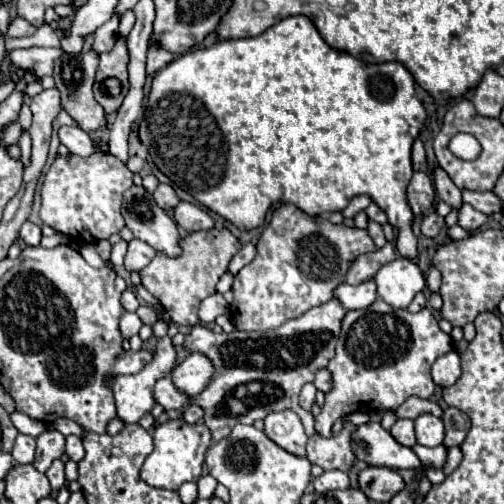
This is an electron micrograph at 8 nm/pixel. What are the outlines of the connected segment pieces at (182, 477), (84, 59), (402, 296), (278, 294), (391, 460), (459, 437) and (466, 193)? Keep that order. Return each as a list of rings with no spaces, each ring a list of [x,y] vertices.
[[[183,418],[169,420],[167,424],[159,424],[153,430],[153,442],[155,442],[155,448],[141,466],[141,478],[149,486],[179,490],[183,482],[199,480],[203,462],[205,462],[205,452],[211,446],[211,432],[207,432],[207,426],[203,422],[189,426]]]
[[[89,48],[77,56],[63,54],[59,60],[55,60],[55,68],[53,68],[53,78],[55,78],[55,84],[61,92],[63,110],[67,110],[71,114],[71,118],[79,124],[79,128],[85,132],[105,128],[105,112],[103,112],[103,108],[99,108],[99,104],[95,102],[93,92],[91,92],[97,66],[99,66],[99,54],[93,48]]]
[[[397,258],[375,274],[375,284],[381,300],[393,308],[407,308],[415,294],[425,288],[425,278],[417,264],[407,258]]]
[[[281,204],[257,242],[257,256],[235,276],[235,300],[231,304],[235,328],[271,330],[325,304],[345,280],[353,260],[373,250],[377,246],[367,230],[331,224],[319,216],[305,214],[293,204]]]
[[[365,422],[351,434],[351,450],[357,460],[369,466],[419,468],[421,462],[411,448],[401,446],[379,422]]]
[[[447,408],[441,416],[443,424],[445,424],[445,440],[443,440],[443,446],[451,448],[451,446],[459,446],[467,432],[469,432],[469,416],[457,408]]]
[[[461,190],[461,198],[465,204],[471,204],[475,210],[483,214],[493,214],[501,212],[503,202],[493,194],[493,192],[473,192],[473,190]]]

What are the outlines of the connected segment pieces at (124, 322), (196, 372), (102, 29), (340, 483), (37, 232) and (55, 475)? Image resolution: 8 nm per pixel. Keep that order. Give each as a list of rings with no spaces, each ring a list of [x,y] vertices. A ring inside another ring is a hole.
[[[125,312],[121,316],[121,320],[119,320],[119,330],[121,330],[121,336],[125,340],[129,340],[131,336],[135,336],[141,326],[143,326],[143,322],[139,320],[139,316],[135,312]]]
[[[189,354],[179,368],[175,366],[171,372],[171,380],[175,384],[175,388],[185,394],[185,396],[195,396],[195,392],[203,390],[203,384],[207,384],[207,380],[211,380],[211,372],[215,372],[215,368],[211,368],[211,360],[207,360],[207,356],[199,356]]]
[[[115,14],[107,24],[99,26],[93,34],[93,48],[103,54],[103,52],[111,52],[113,46],[115,46],[115,40],[117,40],[117,28],[119,28],[119,22],[121,22],[121,16]]]
[[[329,470],[329,472],[323,472],[319,478],[315,478],[313,486],[317,492],[343,490],[343,488],[349,488],[349,476],[341,470]]]
[[[25,222],[25,224],[21,226],[19,236],[23,238],[23,242],[25,242],[27,246],[39,246],[39,242],[41,242],[41,228],[35,226],[35,224],[31,224],[31,222]]]
[[[55,460],[45,474],[47,474],[47,478],[49,478],[53,490],[59,490],[59,488],[65,486],[65,482],[67,482],[67,480],[65,480],[65,472],[63,472],[63,462],[61,462],[61,460]]]

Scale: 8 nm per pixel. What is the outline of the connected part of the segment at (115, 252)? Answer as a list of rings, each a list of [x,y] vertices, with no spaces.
[[[119,240],[113,250],[111,250],[111,264],[113,266],[121,266],[123,264],[123,258],[125,258],[125,252],[127,252],[127,242],[125,240]]]

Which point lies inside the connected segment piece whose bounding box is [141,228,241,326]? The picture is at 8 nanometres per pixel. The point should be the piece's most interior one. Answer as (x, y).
(180, 284)

